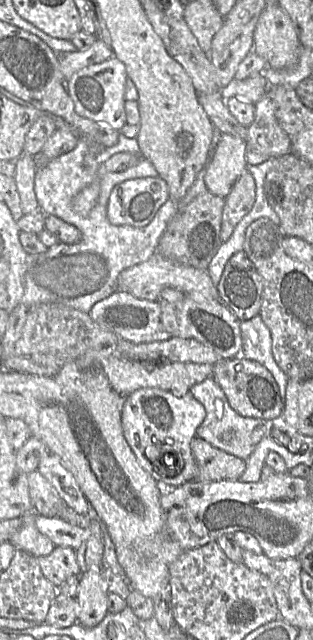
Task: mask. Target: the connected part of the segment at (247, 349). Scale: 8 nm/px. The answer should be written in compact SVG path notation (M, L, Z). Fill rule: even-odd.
M259 315L246 320L241 321L240 324L241 338L242 338L242 349L240 356L246 359L254 360L266 367L273 375L276 383L279 386L281 397L284 401L284 395L289 377L284 371L277 365L273 353L272 353L272 339L271 332L266 324L263 322Z

